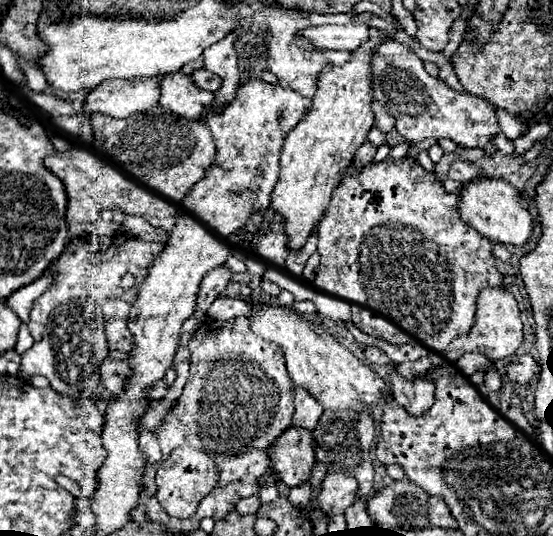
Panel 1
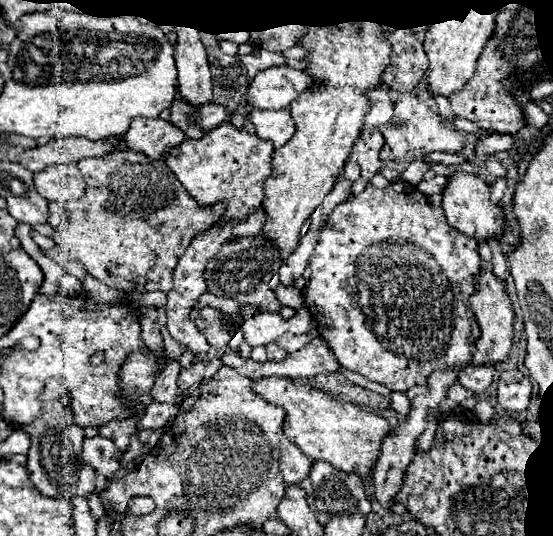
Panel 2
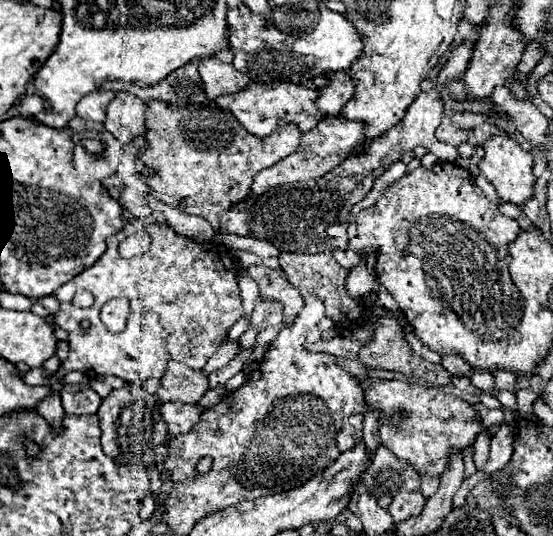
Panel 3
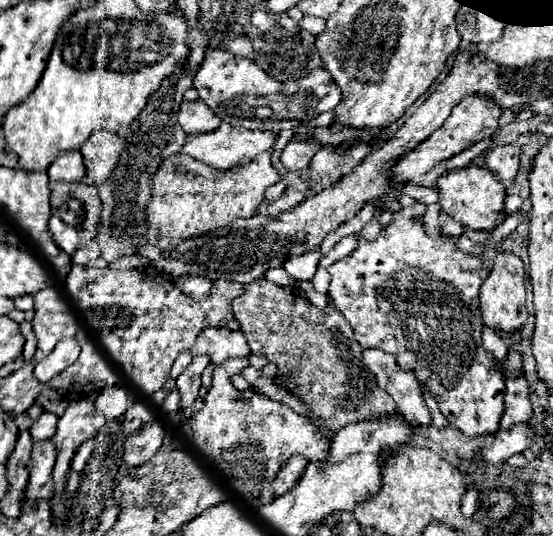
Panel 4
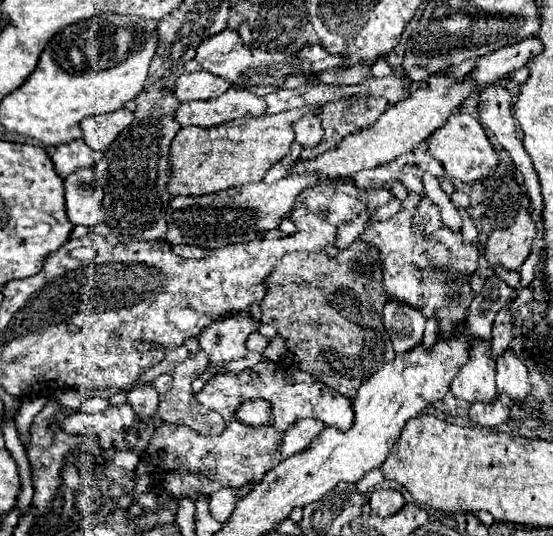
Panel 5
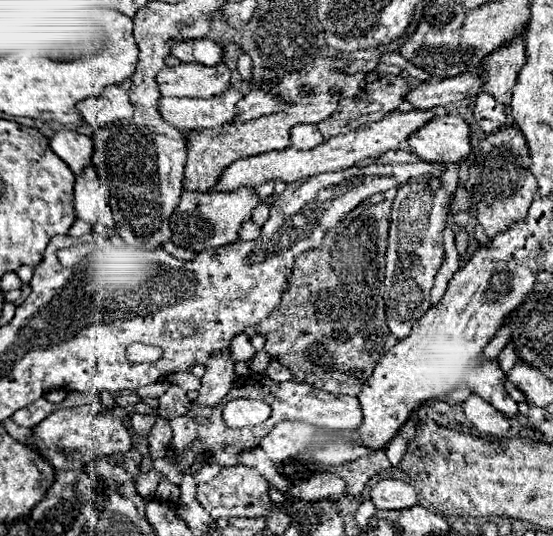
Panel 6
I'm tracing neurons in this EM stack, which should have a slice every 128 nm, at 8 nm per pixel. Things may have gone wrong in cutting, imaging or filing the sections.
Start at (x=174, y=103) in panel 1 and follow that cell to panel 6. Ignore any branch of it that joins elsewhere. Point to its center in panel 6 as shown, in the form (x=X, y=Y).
(x=188, y=80)

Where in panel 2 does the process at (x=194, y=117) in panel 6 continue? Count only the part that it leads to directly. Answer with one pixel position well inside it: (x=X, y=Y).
(x=228, y=166)

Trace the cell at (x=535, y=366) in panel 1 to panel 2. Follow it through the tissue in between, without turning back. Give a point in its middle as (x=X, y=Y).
(x=514, y=391)

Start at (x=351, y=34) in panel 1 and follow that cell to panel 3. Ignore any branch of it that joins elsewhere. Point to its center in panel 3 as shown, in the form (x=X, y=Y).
(x=266, y=56)

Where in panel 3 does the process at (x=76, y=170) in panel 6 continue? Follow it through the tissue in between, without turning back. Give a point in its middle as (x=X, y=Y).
(x=94, y=106)

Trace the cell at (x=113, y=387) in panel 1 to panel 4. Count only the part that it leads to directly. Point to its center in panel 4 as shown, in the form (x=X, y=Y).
(x=140, y=447)

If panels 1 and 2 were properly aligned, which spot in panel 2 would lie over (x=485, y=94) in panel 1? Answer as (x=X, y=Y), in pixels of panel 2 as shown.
(x=468, y=115)

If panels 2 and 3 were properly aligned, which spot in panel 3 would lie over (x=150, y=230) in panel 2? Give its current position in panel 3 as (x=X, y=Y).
(x=209, y=174)

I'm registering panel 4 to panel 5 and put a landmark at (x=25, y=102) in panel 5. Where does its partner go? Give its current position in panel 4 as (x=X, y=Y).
(x=28, y=112)

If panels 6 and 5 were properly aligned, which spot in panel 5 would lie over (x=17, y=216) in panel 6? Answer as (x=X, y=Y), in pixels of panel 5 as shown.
(x=5, y=228)

